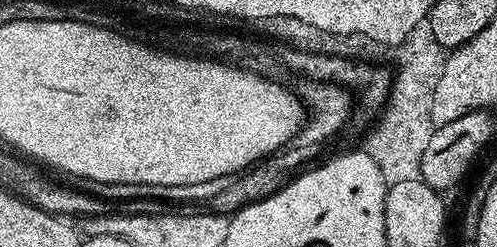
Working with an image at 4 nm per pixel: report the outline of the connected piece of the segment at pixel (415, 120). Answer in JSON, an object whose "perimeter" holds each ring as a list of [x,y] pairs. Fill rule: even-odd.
{"perimeter":[[[425,22],[417,24],[413,34],[396,45],[395,52],[397,64],[389,103],[372,127],[364,133],[366,136],[363,144],[363,151],[369,155],[371,162],[375,162],[375,166],[379,166],[379,174],[383,174],[386,185],[420,177],[423,150],[427,150],[427,142],[431,142],[435,131],[431,102],[435,98],[440,75],[444,72],[447,55],[446,49],[435,42]]]}

